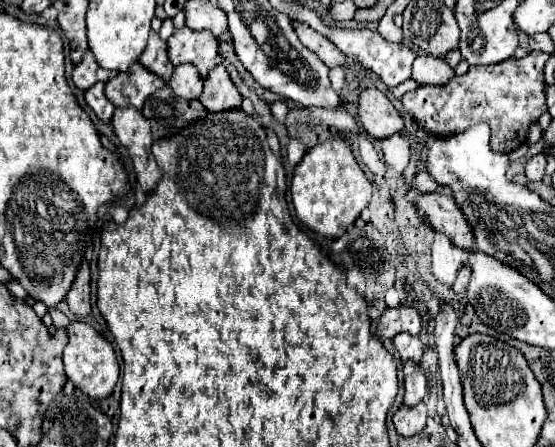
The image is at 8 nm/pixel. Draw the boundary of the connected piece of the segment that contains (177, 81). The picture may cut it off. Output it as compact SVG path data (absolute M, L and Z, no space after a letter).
M184 63L178 69L174 69L174 75L172 75L168 85L172 87L174 95L178 95L180 99L192 101L192 99L198 99L202 95L204 83L202 83L196 67L190 63Z

